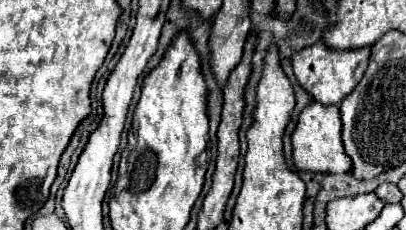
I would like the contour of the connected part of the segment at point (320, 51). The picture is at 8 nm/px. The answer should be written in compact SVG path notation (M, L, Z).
M324 40L316 42L314 46L304 48L302 52L292 56L292 66L294 66L294 76L300 82L300 86L316 100L322 104L340 104L342 98L346 94L350 94L350 90L354 90L358 86L358 82L362 80L368 62L370 62L370 46L364 48L354 48L354 50L336 50L336 48L328 48L324 44Z

